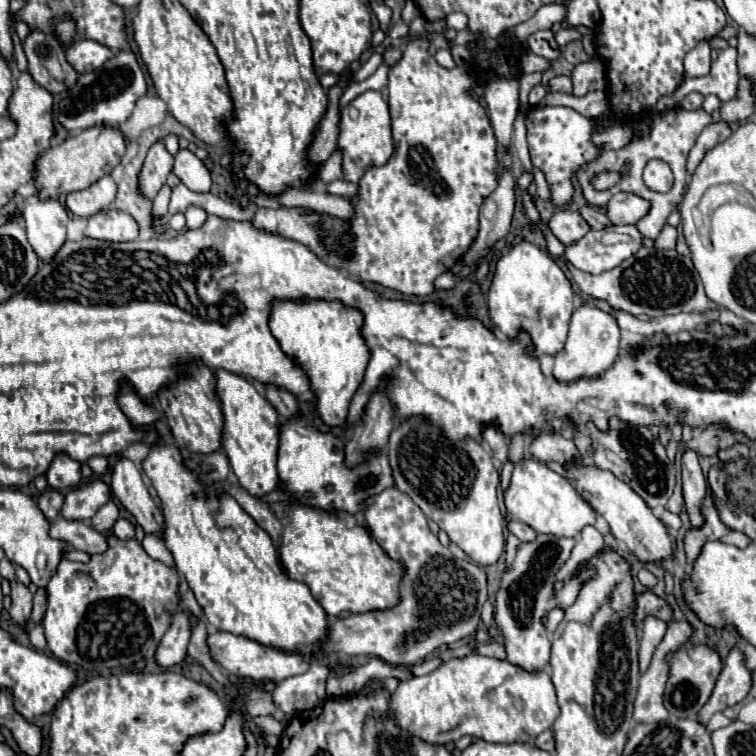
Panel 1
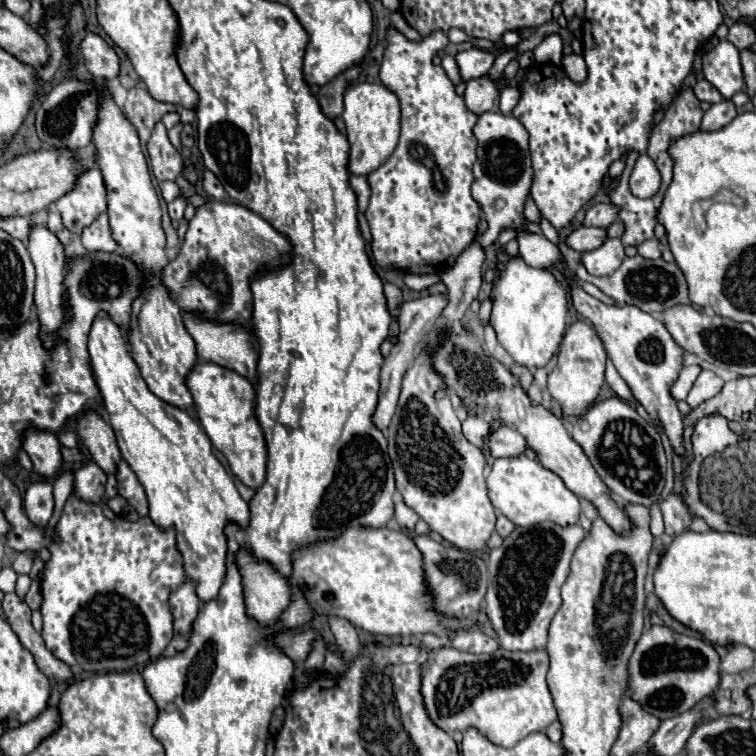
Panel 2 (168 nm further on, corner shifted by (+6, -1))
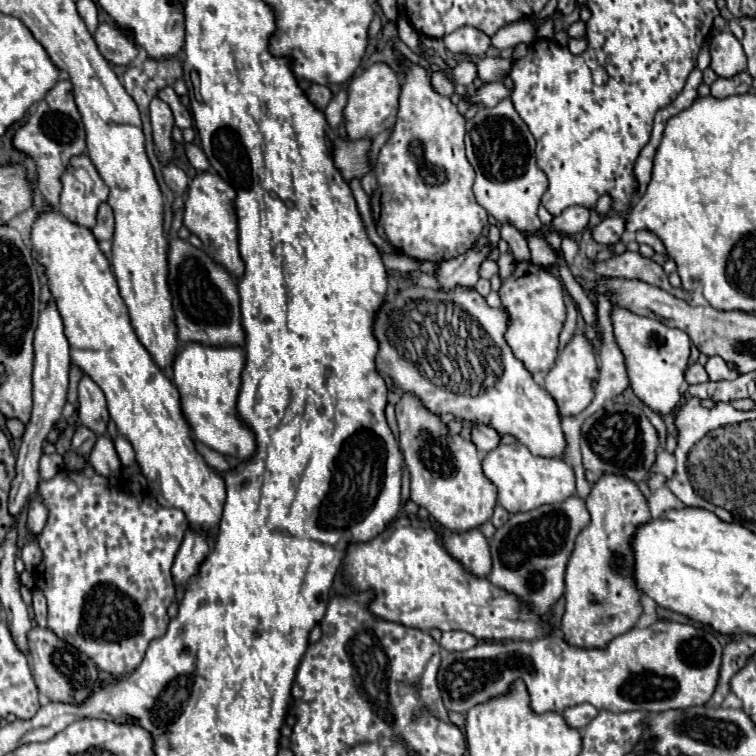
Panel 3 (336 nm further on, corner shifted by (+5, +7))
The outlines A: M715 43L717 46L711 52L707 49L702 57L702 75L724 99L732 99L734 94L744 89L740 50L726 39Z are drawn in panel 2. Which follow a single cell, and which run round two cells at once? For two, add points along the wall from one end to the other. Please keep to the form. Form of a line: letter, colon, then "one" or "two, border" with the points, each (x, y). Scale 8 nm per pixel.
A: one

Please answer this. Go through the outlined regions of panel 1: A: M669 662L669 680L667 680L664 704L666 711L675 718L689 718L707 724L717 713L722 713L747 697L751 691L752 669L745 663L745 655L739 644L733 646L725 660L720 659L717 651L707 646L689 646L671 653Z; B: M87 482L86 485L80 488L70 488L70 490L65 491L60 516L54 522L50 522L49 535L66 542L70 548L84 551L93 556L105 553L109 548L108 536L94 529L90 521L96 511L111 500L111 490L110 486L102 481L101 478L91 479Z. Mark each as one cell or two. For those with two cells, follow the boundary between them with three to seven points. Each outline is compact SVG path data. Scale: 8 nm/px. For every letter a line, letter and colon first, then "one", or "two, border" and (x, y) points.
A: two, border (724, 660), (712, 692), (697, 713), (697, 718)
B: two, border (59, 517), (74, 520), (89, 521)

